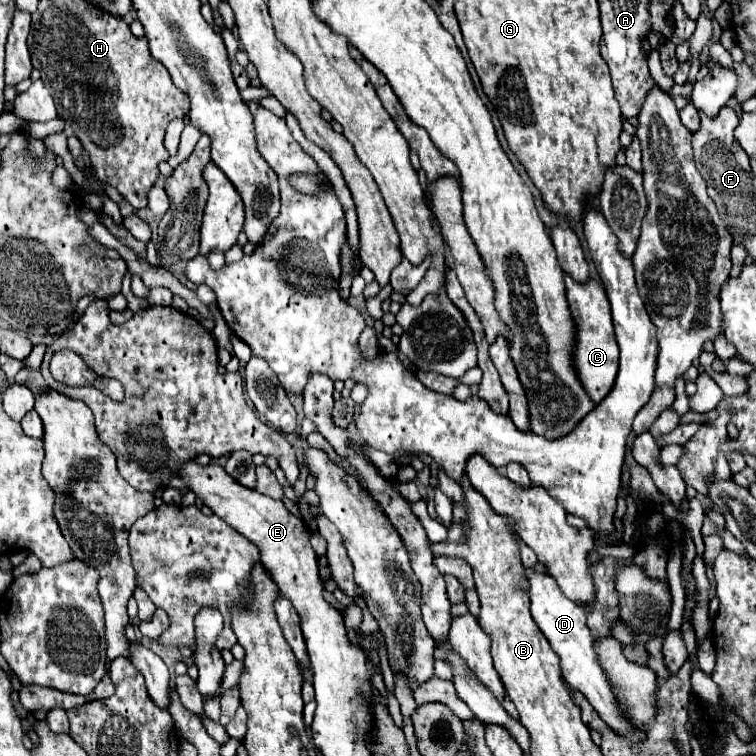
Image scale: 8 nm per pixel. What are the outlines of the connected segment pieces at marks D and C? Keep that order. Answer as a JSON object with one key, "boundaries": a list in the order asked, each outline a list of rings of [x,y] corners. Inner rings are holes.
{"boundaries":[[[[525,569],[527,581],[529,581],[529,593],[531,593],[531,615],[533,621],[537,623],[537,627],[543,631],[543,635],[547,637],[547,641],[551,643],[553,651],[559,655],[561,659],[561,669],[563,669],[563,679],[577,691],[581,691],[587,701],[595,707],[595,711],[599,713],[599,717],[603,721],[607,721],[607,725],[611,725],[611,729],[615,729],[621,737],[629,739],[631,743],[639,743],[645,739],[645,735],[637,729],[633,729],[627,719],[623,717],[623,713],[619,711],[619,705],[613,697],[611,685],[597,661],[597,655],[593,651],[593,635],[587,629],[587,619],[585,619],[585,609],[575,605],[571,599],[567,599],[563,595],[563,591],[559,589],[557,581],[551,575],[543,575],[543,573],[535,573],[533,569]]],[[[569,275],[565,277],[567,285],[567,301],[577,325],[577,349],[575,349],[575,367],[579,373],[579,379],[589,393],[589,397],[599,403],[607,397],[611,391],[617,369],[619,369],[619,347],[613,335],[613,321],[611,321],[611,309],[609,299],[605,295],[605,289],[601,283],[589,279],[587,283],[575,283]]]]}

